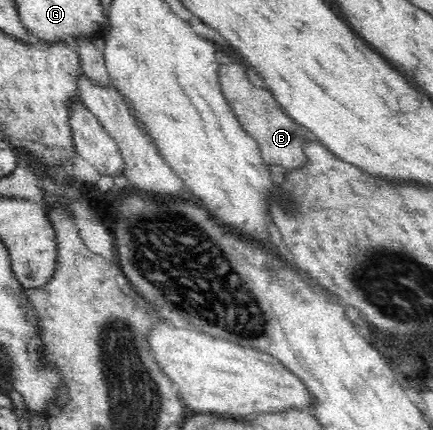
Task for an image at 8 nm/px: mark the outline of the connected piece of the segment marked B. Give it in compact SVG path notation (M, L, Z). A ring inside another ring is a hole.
M235 58L232 63L219 64L219 85L242 128L258 143L267 165L275 164L289 170L306 164L305 142L320 143L316 135L290 118L268 89L254 87L246 75L244 63Z

